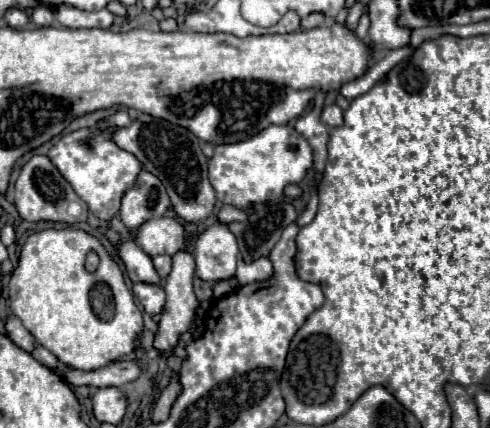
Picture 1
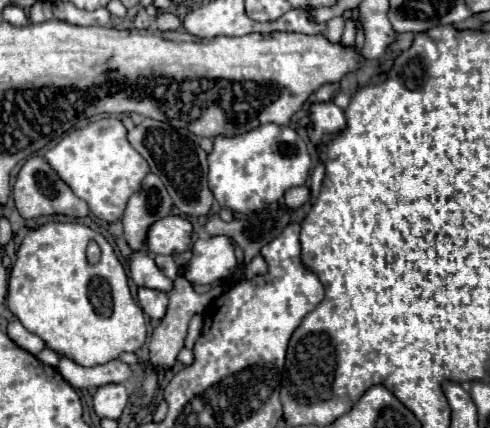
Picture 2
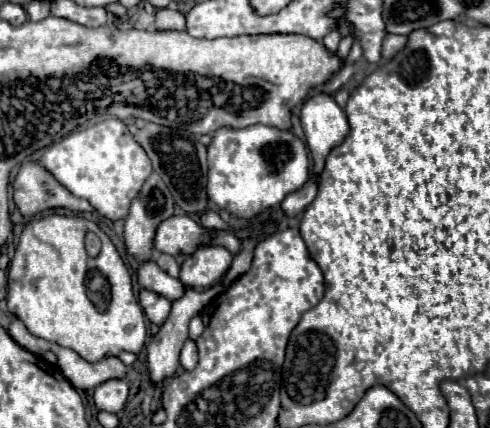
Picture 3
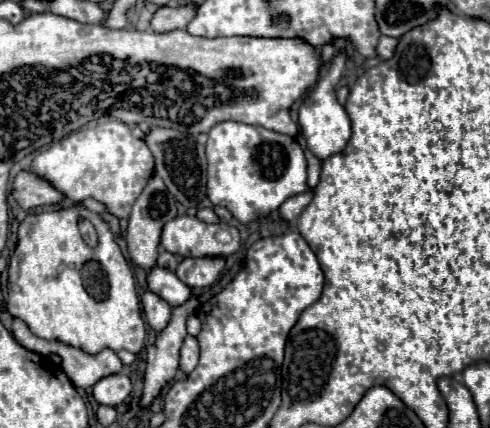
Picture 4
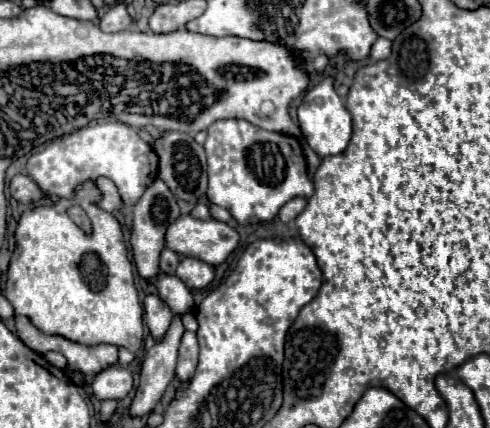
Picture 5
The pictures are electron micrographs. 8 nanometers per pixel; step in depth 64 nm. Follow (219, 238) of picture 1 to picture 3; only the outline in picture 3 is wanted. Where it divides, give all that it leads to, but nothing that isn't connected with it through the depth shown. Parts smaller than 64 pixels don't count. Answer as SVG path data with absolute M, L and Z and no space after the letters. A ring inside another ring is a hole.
M200 246L180 268L180 282L190 288L210 288L232 264L232 254L224 246Z

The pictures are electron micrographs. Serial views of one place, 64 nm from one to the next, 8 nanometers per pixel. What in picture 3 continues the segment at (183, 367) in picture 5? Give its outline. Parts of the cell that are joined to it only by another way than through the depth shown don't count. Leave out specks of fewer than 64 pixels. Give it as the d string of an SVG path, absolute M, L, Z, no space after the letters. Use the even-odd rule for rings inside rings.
M188 340L182 348L182 354L180 354L180 364L186 368L186 370L192 370L198 362L198 354L196 354L196 344L192 340Z

